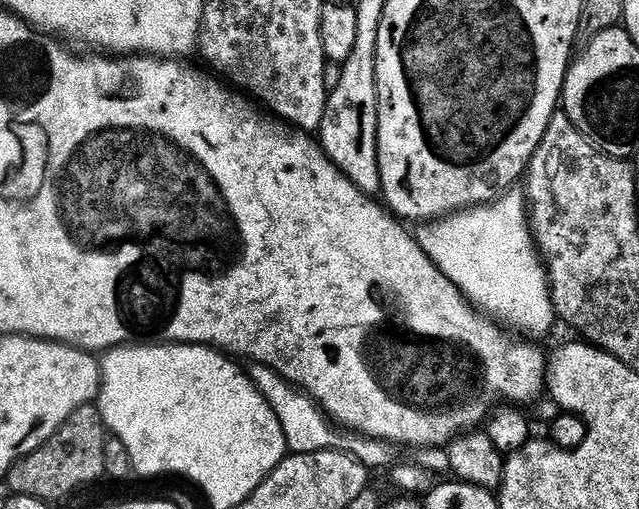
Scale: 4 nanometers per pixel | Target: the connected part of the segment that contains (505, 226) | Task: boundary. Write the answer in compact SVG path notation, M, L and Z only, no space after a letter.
M517 191L506 192L487 205L475 205L422 224L418 228L421 230L416 230L415 240L421 245L421 250L433 260L435 267L439 267L439 271L482 314L510 330L513 328L526 333L529 336L526 338L537 339L533 337L541 337L553 329L553 298L549 295L547 270L535 248L533 234L529 232L527 202L520 192L513 192Z

